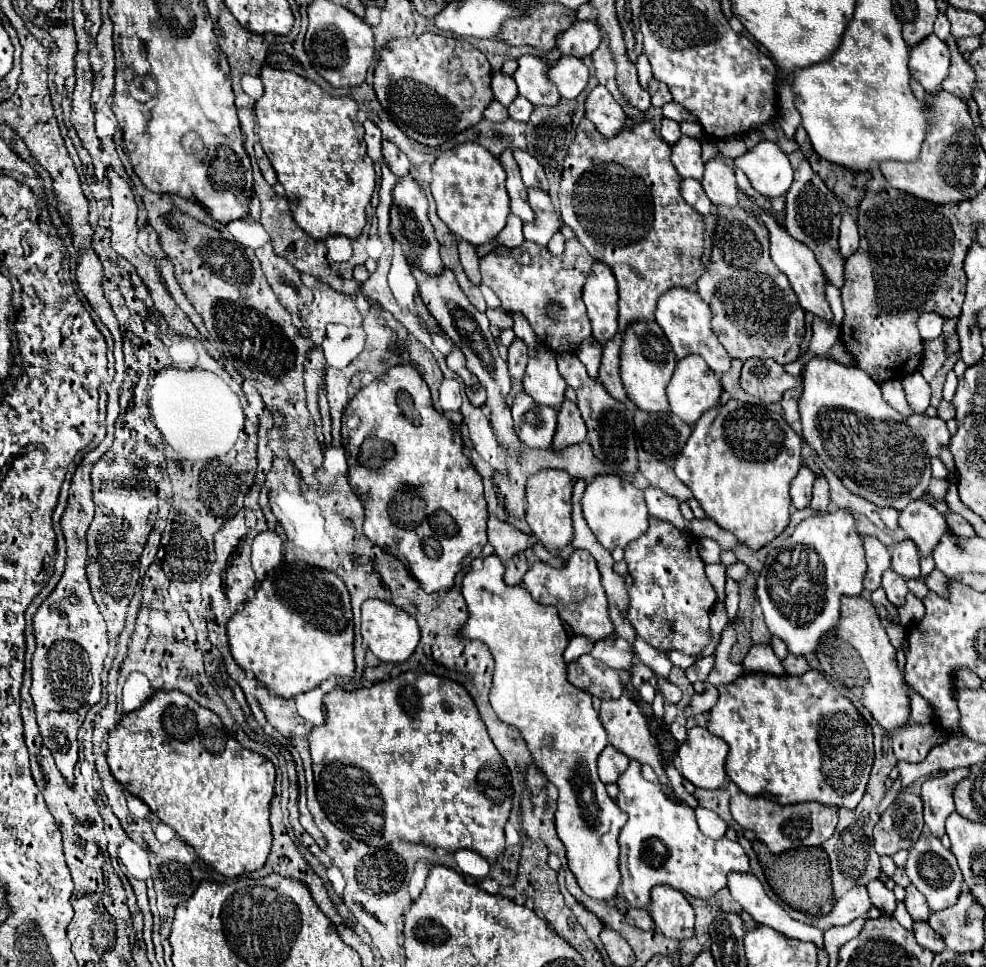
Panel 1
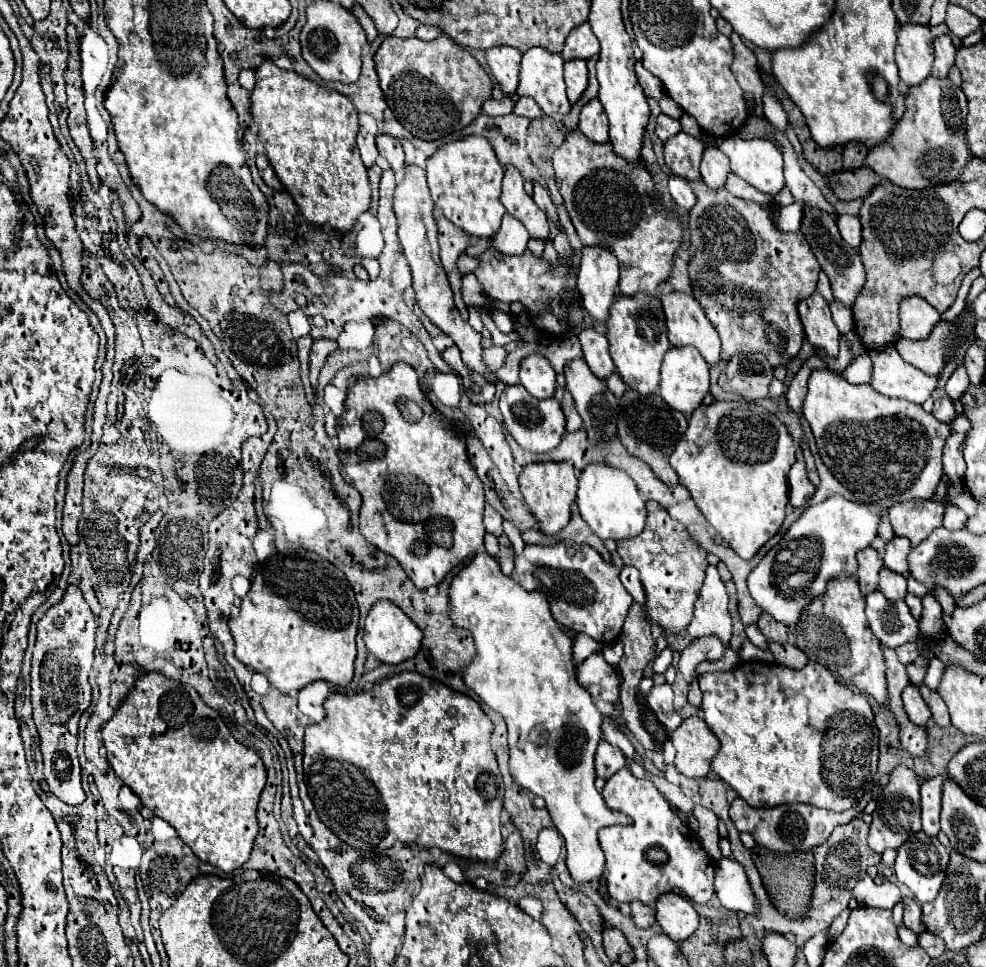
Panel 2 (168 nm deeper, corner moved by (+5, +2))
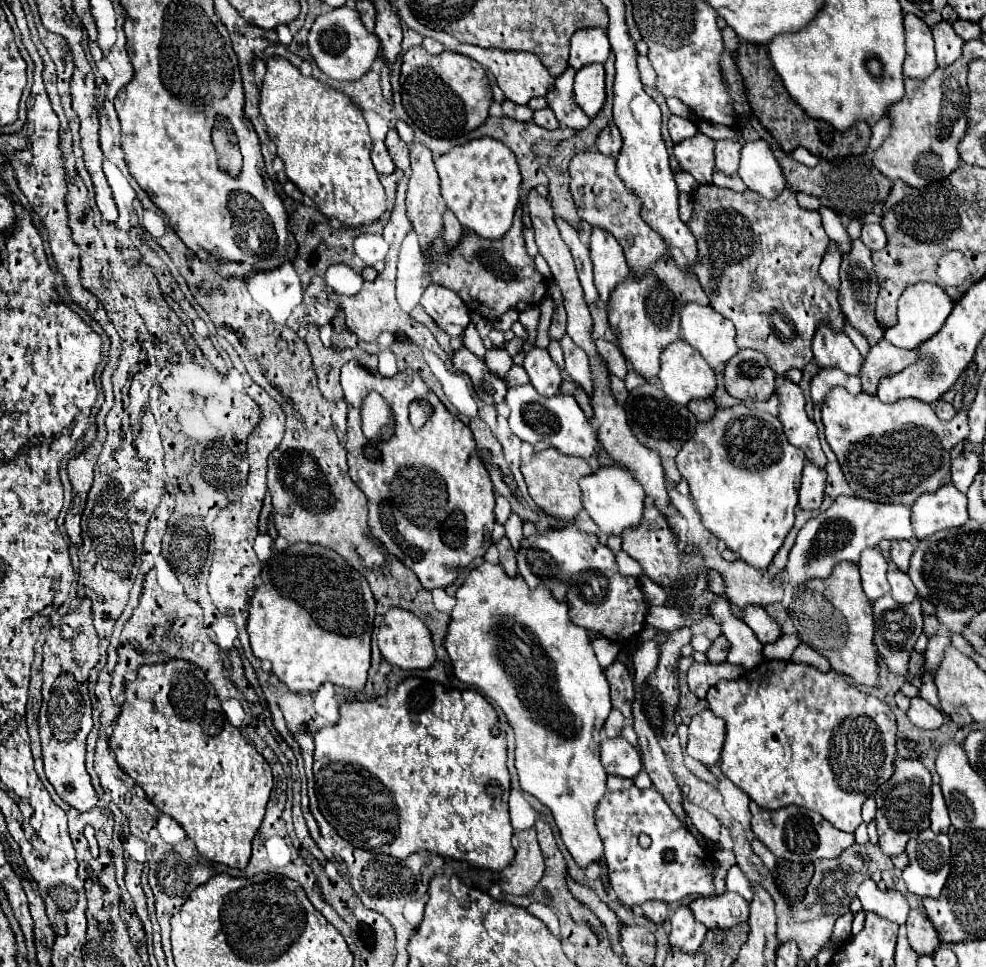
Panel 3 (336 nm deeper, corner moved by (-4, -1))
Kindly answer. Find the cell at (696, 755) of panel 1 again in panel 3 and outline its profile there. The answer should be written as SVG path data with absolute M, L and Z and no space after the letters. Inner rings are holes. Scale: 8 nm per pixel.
M709 708L695 714L689 724L687 754L701 762L705 768L719 764L721 748L725 742L725 722L717 718Z

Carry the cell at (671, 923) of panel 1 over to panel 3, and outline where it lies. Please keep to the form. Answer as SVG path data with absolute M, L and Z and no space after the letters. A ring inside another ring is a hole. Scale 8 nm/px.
M723 892L713 898L695 898L687 908L691 908L693 918L705 924L705 928L731 928L749 918L749 904L735 892Z

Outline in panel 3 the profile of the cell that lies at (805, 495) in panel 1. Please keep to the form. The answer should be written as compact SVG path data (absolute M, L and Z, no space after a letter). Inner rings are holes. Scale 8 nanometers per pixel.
M807 462L803 468L803 478L799 488L799 506L803 510L819 510L825 496L825 484L827 484L825 470Z

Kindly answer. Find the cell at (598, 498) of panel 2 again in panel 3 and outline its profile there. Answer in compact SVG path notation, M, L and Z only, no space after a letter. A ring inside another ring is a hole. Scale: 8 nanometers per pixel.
M603 466L597 472L581 478L579 486L583 490L583 508L589 512L601 532L621 536L627 528L635 528L635 524L639 524L643 518L645 492L629 470L621 466Z

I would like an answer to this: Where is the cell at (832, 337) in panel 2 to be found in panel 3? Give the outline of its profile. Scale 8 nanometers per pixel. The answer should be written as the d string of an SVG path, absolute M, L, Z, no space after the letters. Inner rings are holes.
M823 320L813 336L813 354L819 368L839 368L845 374L859 374L863 358L845 332L835 332Z

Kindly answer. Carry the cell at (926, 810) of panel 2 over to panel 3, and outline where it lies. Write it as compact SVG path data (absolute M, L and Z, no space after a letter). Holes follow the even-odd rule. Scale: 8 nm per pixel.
M933 784L933 788L931 788L931 814L929 814L929 818L931 818L931 830L933 832L947 834L951 822L949 822L947 806L945 806L945 800L943 800L939 784Z

